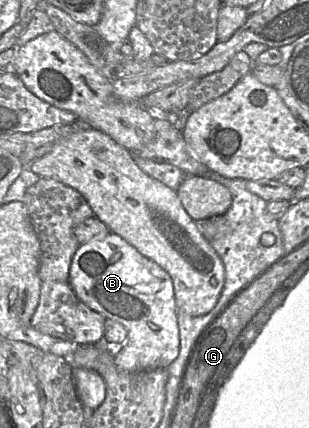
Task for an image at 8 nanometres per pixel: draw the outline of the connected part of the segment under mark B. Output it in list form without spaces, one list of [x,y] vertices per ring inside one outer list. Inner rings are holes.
[[[110,232],[101,239],[82,244],[76,250],[69,270],[68,283],[75,295],[91,310],[122,324],[127,330],[127,340],[123,346],[112,346],[115,352],[115,364],[123,371],[135,373],[141,371],[165,369],[178,356],[179,331],[177,325],[177,307],[170,275],[158,264],[143,256],[135,247],[119,235]]]

